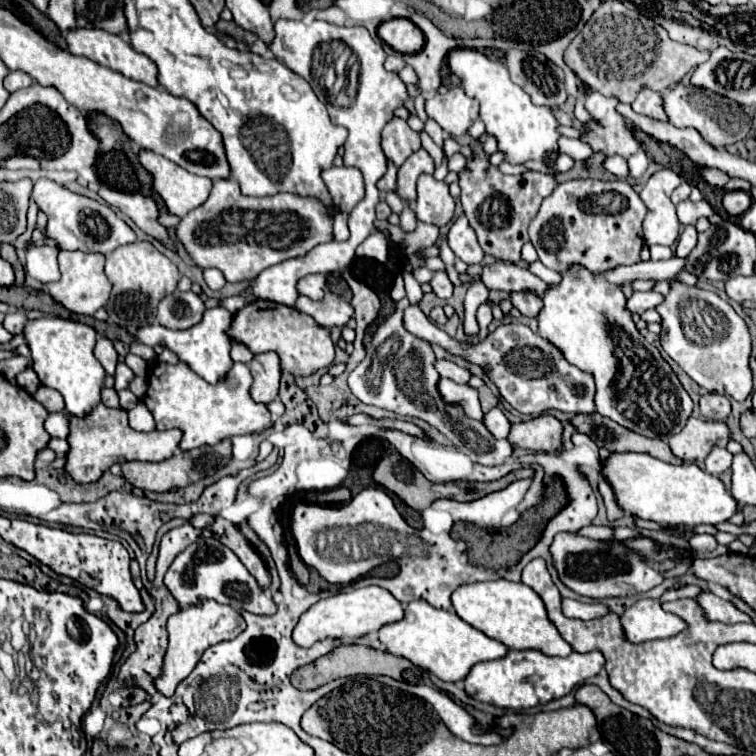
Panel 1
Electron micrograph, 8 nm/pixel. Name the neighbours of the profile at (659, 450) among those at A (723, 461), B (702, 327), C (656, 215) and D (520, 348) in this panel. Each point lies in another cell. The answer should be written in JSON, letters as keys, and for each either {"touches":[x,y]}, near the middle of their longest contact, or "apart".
{"A":"apart","B":"apart","C":"apart","D":{"touches":[584,412]}}

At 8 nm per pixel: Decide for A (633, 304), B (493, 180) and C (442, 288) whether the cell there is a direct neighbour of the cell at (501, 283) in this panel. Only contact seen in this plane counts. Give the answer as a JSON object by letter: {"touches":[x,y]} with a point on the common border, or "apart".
{"A":"apart","B":{"touches":[508,261]},"C":"apart"}

